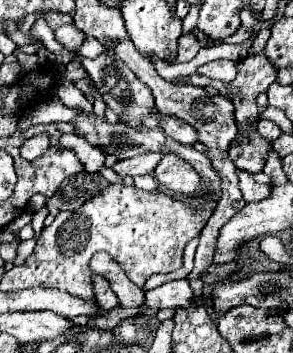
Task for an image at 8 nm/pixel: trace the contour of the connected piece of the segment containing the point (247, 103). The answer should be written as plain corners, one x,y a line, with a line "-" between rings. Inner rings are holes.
261,52
261,54
257,54
257,56
249,56
249,58
245,58
243,62
237,64
237,78
235,78
231,84
225,84
225,82
219,82
219,80
210,79
199,74
187,78
179,78
179,80
173,80
173,83
179,84
187,82
198,87
213,86
213,88
217,88
219,94
223,94
225,98
229,98
229,100
233,102
233,106
235,106
235,120
237,120
237,124
239,124
243,130
247,130
247,128
257,126
257,122
259,122
257,94
265,92
265,90
269,88
269,84
273,84
275,80
277,80
277,70
267,62
265,54

